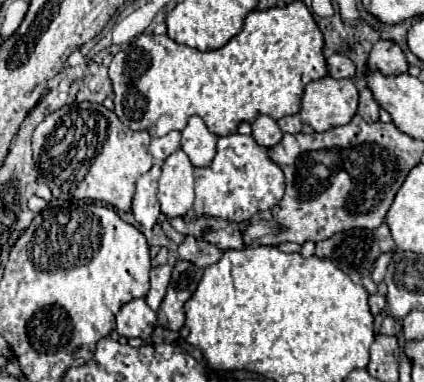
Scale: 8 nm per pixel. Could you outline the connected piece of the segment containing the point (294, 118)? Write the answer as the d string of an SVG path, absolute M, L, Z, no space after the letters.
M288 115L288 117L282 117L278 121L282 133L300 133L302 129L302 123L300 123L300 117L298 115Z

